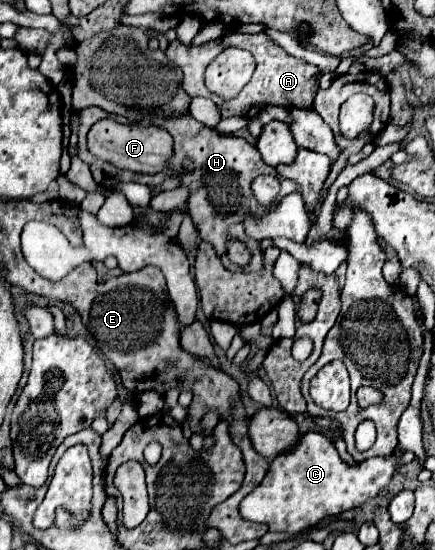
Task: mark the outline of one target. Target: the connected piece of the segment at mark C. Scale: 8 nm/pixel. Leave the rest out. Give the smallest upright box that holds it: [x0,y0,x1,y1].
[241,430,415,534]

